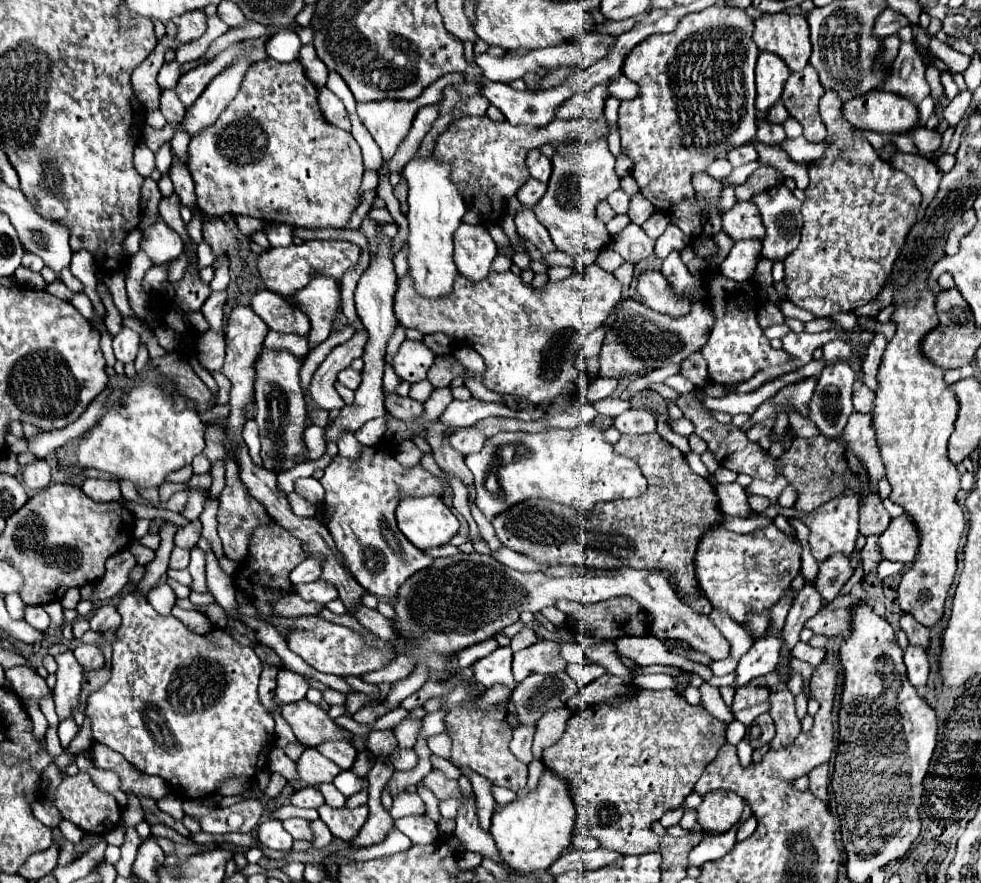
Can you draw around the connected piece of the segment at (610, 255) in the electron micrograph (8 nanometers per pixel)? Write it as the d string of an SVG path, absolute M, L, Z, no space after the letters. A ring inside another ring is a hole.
M607 248L599 252L597 262L599 262L599 264L603 264L603 268L605 268L607 272L615 272L619 266L623 266L623 264L625 264L625 260L623 260L623 258L621 258L617 252L607 250Z

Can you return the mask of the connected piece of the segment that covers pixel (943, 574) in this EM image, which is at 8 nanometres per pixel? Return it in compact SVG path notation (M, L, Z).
M929 270L919 272L903 290L897 290L893 294L893 316L891 322L895 322L897 330L891 342L885 348L877 378L879 386L875 390L875 408L873 408L873 426L877 432L877 442L881 450L881 458L885 464L885 476L891 482L891 500L901 504L907 514L911 514L913 522L919 526L921 532L921 546L917 560L911 564L911 568L901 576L899 584L899 604L901 610L911 614L917 622L921 622L927 628L933 628L945 612L945 598L949 594L949 588L955 578L957 570L957 548L959 538L965 528L965 518L961 508L957 506L957 492L959 492L959 472L955 464L947 456L947 442L955 428L955 418L959 414L959 402L955 394L951 394L949 386L945 384L943 376L945 370L935 366L927 356L921 352L921 342L925 334L933 330L933 326L939 324L937 312L935 312L935 292L929 290L927 278Z

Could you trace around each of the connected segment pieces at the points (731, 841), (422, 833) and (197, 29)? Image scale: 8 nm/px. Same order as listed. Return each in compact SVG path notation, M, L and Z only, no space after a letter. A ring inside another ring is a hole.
M733 826L731 832L725 832L719 836L707 836L691 852L691 862L693 864L705 864L705 862L713 862L713 860L719 860L725 854L729 854L735 846L735 832L737 832L737 826Z
M425 814L421 816L403 816L399 820L395 820L395 828L399 828L413 844L427 844L427 842L435 842L435 838L439 838L439 830L435 824L431 824L427 828L427 820Z
M203 10L181 14L179 18L173 18L173 22L177 26L177 34L173 38L165 34L161 40L167 50L177 50L179 46L201 38L203 32L207 30L207 16L203 14Z

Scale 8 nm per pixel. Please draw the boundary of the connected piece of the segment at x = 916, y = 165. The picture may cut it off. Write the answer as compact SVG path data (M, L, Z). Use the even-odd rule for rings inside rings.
M897 152L893 156L891 166L905 172L905 174L909 174L913 178L913 182L919 186L919 190L923 194L923 202L921 202L919 212L917 212L917 222L919 222L925 214L927 204L933 200L943 174L935 164L931 164L923 156L911 156L911 154L903 154L903 152Z

